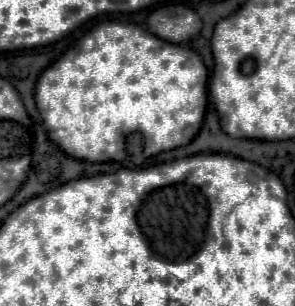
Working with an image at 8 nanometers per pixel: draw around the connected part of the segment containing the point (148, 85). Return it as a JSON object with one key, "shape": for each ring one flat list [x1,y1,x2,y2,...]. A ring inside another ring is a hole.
{"shape":[[107,21,87,32,74,46,68,48,58,60,50,64,48,69,42,71,42,75,38,79,38,85,36,85,36,105,38,105,38,111,40,111,40,117,42,117,44,125,48,129,50,141,54,141,62,151,66,151,68,155,72,155,76,159,84,159,84,161,92,161,92,163,122,161,122,159,126,159,126,147,124,147,126,137,130,133,136,133,136,131,142,133,144,155,150,157,150,155,156,155,160,151,170,151,170,149,176,149,176,147,184,147,196,137,196,133,200,131,200,125,202,125,202,119,204,119,204,109,206,109,208,102,208,80,209,72,206,71,206,65,202,63,202,59,192,49,162,41,156,35,148,33,146,29,136,24]]}

